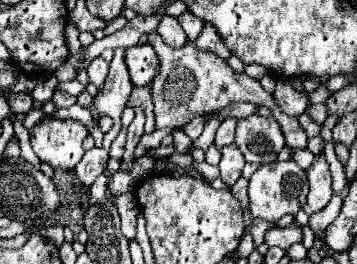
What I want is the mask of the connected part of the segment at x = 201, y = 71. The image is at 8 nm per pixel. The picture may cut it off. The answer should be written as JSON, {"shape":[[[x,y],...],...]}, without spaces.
{"shape":[[[157,32],[147,34],[145,40],[155,48],[161,60],[161,72],[151,84],[153,104],[155,104],[155,128],[171,128],[171,130],[183,128],[183,124],[189,122],[191,118],[203,116],[203,114],[205,116],[215,114],[227,108],[231,102],[253,102],[257,106],[267,106],[271,110],[271,114],[275,116],[275,120],[279,122],[287,138],[289,148],[307,148],[309,138],[305,130],[299,126],[299,120],[293,116],[285,116],[281,108],[275,104],[273,96],[261,88],[259,80],[249,78],[247,74],[233,72],[233,68],[225,60],[217,58],[211,52],[199,50],[193,42],[187,42],[183,48],[175,50],[175,48],[169,48],[159,38]]]}

